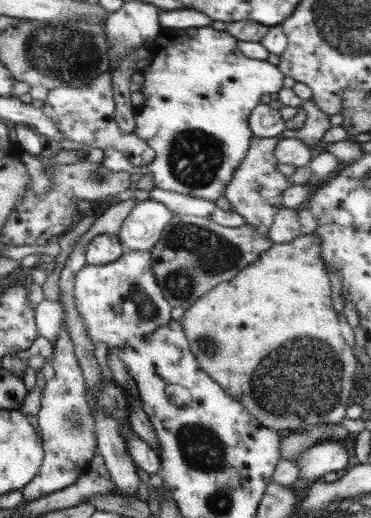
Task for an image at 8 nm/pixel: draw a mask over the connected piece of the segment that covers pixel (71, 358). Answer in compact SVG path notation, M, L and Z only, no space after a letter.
M63 316L60 327L61 330L57 333L52 351L53 360L51 366L54 374L52 378L45 380L45 385L41 389L39 399L41 406L36 415L39 433L41 433L42 462L39 469L37 469L37 473L35 473L35 477L32 477L31 481L27 482L27 485L23 485L20 489L23 501L27 502L39 499L49 493L62 490L64 487L71 485L85 472L88 463L96 453L95 433L93 433L94 419L91 415L91 409L85 395L84 381L81 370L79 370L79 364L77 364L77 357L73 354L71 339L67 334L67 330L65 330L66 326L63 325Z

